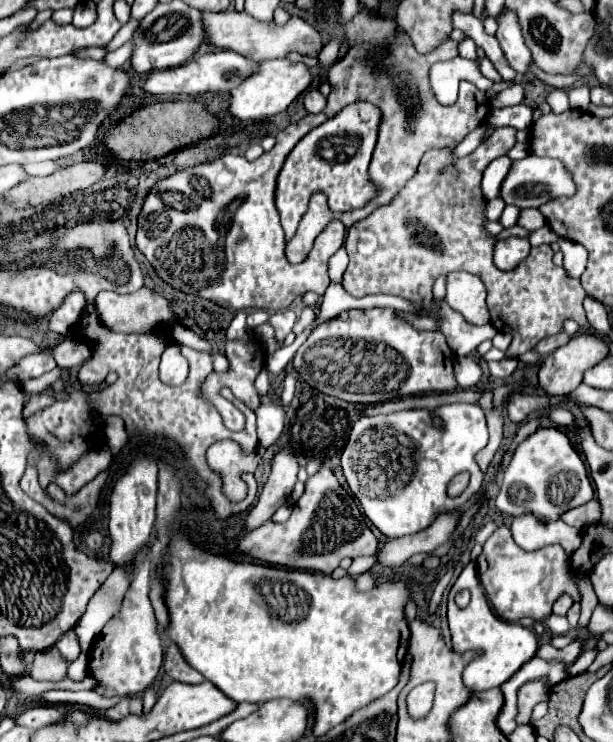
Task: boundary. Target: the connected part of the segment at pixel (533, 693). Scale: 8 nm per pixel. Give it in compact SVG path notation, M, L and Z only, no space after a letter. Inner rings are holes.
M536 679L536 681L528 681L526 685L522 685L520 691L518 691L518 715L516 715L516 723L518 725L528 725L534 705L544 701L544 699L548 699L548 689L544 687L544 681Z

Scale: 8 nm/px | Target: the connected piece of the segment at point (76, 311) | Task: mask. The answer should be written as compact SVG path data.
M80 291L70 293L64 299L64 303L52 313L48 329L52 329L58 335L72 335L72 329L76 327L84 305L86 305L86 299L84 299L84 295Z

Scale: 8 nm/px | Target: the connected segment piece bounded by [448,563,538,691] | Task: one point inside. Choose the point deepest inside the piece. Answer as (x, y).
(507, 646)

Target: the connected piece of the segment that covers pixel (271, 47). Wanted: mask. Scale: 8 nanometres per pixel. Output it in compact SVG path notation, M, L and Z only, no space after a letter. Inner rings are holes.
M238 11L202 13L202 19L204 19L206 39L210 39L210 43L224 47L224 49L232 49L232 51L236 51L248 59L254 59L254 61L284 59L284 57L288 57L288 53L300 53L306 57L316 57L324 47L320 33L296 15L292 15L286 25L276 25L274 19L268 23L256 21L246 11L244 13L238 13Z

